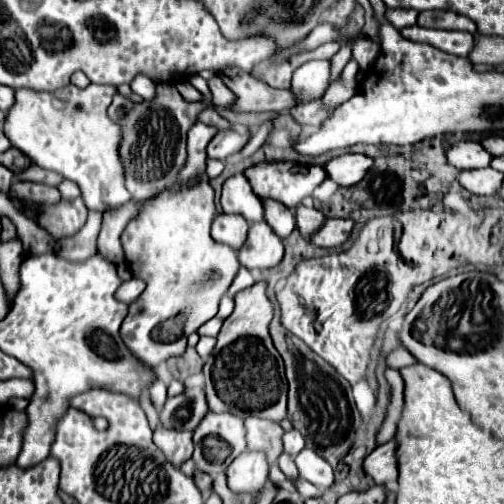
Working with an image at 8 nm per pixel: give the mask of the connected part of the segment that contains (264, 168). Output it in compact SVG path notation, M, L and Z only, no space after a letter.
M259 163L249 167L245 177L259 199L275 199L289 209L297 209L327 179L327 171L315 165Z

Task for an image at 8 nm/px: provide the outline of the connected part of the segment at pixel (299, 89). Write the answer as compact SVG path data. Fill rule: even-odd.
M315 59L307 61L293 73L291 93L295 95L297 105L305 105L323 97L331 81L331 61Z

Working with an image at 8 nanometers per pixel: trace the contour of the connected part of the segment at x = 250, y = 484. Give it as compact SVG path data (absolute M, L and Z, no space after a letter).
M243 451L231 461L227 469L227 483L235 493L247 491L253 495L261 491L263 483L267 483L267 475L267 455L263 455L263 451Z

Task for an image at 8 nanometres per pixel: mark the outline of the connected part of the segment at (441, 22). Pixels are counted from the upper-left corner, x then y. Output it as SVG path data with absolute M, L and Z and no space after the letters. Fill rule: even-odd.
M421 11L417 25L429 29L453 29L453 31L469 31L475 33L475 23L453 11Z

